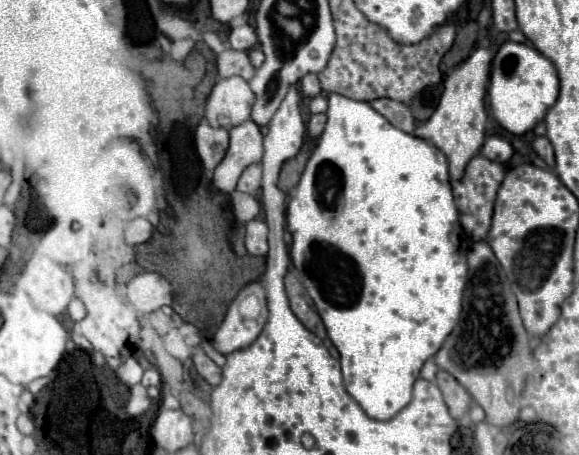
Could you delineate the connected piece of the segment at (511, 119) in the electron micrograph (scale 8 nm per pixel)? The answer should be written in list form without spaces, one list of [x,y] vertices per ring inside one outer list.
[[[506,41],[496,51],[492,59],[492,71],[490,71],[490,107],[496,117],[496,121],[510,133],[522,135],[530,129],[534,129],[536,123],[540,123],[546,115],[546,111],[554,105],[558,99],[558,73],[554,65],[534,47],[526,43],[514,43]]]

